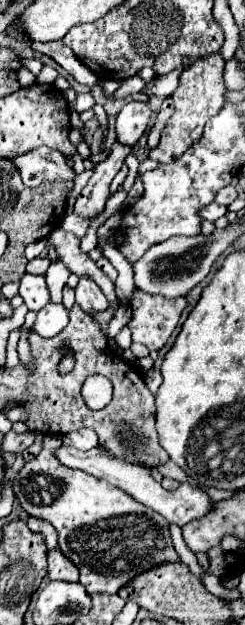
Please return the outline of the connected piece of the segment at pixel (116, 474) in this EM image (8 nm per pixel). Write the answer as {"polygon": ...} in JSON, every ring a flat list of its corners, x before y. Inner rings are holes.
{"polygon":[[60,446,56,450,56,460,66,466,66,468,76,468,76,470,82,470,82,472,88,472,96,478,104,478,108,480,110,484,114,486,120,486,120,490,128,492,134,500,142,502,144,506,152,508,154,512,160,512,160,516,164,516,168,522,174,522,178,526,184,526,192,520,198,520,202,516,206,516,208,512,214,510,214,502,212,498,202,490,202,488,196,488,188,482,182,482,174,492,166,492,160,482,156,482,152,476,150,476,150,470,140,466,140,464,132,464,132,462,124,462,120,458,114,458,110,456,106,450,102,450,100,446,98,448,92,448,92,450,76,450,76,448,70,448,70,446]]}

